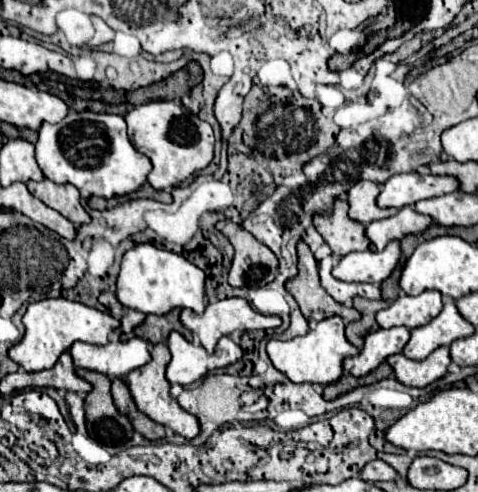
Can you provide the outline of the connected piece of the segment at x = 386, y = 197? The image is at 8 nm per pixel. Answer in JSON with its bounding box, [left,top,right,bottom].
[378,172,460,208]

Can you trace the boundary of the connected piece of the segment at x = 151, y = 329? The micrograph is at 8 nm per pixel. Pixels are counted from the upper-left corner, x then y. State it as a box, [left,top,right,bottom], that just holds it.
[142,314,188,344]

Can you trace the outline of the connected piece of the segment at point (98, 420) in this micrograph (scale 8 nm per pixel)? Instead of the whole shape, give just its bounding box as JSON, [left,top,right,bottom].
[76,370,134,446]

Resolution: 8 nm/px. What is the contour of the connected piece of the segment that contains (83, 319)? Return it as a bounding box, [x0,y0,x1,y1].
[10,298,120,372]

